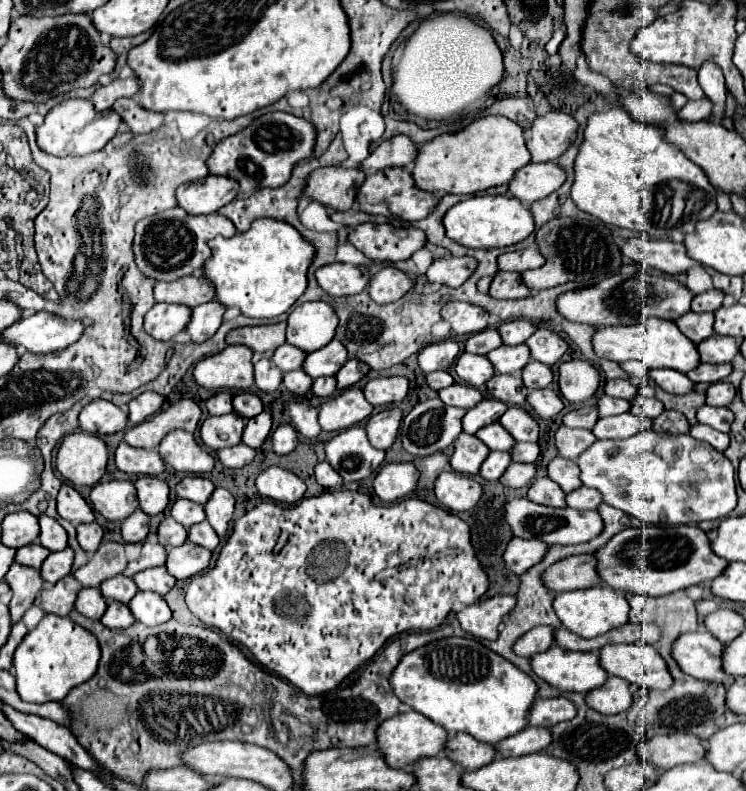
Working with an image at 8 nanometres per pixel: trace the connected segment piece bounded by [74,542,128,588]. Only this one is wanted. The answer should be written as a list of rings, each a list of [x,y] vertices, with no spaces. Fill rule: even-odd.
[[[102,542],[90,562],[74,572],[74,578],[80,580],[82,586],[98,588],[104,580],[124,572],[128,564],[124,548],[126,546],[122,542]]]

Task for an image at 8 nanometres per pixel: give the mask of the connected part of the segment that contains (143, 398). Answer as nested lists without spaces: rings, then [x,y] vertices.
[[[142,392],[142,394],[138,394],[128,404],[128,408],[130,408],[130,414],[128,414],[130,426],[136,426],[138,422],[144,422],[152,414],[156,414],[162,404],[164,404],[164,396],[158,396],[158,392]]]

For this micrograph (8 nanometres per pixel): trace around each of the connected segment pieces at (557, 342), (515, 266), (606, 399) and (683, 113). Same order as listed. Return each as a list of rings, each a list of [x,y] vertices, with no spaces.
[[[538,328],[534,336],[526,342],[526,346],[530,348],[530,354],[534,360],[550,366],[558,362],[568,350],[568,342],[554,330],[546,330],[546,328]]]
[[[530,246],[526,250],[514,250],[498,256],[498,268],[508,272],[524,272],[530,268],[540,268],[544,264],[544,256],[538,252],[538,246]]]
[[[602,396],[598,400],[598,410],[600,416],[616,416],[616,414],[624,414],[630,410],[630,402],[628,400],[620,400],[620,398],[612,398],[612,396]]]
[[[704,96],[702,100],[690,100],[682,110],[678,111],[678,116],[680,116],[680,120],[687,122],[699,121],[711,116],[712,108],[714,106],[710,104],[708,96]]]

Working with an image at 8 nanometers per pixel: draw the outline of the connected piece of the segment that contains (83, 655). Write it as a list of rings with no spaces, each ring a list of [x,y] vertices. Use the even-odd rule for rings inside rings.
[[[46,614],[40,624],[24,636],[20,646],[14,652],[14,676],[16,688],[24,702],[48,702],[48,700],[64,700],[68,692],[88,682],[98,670],[100,648],[94,634],[78,624],[74,624],[68,616],[60,618],[54,614]]]

